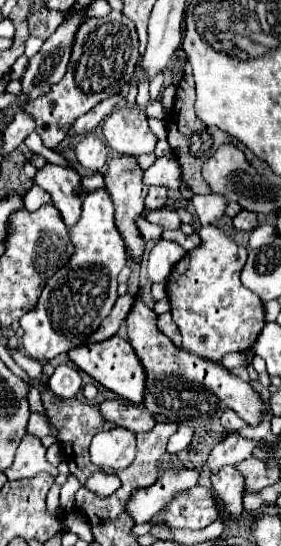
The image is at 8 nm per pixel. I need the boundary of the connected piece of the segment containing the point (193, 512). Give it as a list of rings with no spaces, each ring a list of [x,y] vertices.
[[[198,485],[178,493],[172,503],[152,519],[152,523],[168,523],[176,529],[204,529],[216,519],[218,505],[214,493]]]

